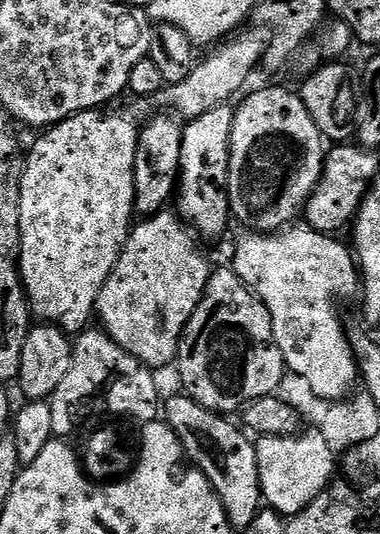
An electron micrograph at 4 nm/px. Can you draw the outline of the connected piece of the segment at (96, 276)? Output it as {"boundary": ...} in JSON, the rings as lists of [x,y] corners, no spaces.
{"boundary":[[[96,109],[93,111],[82,111],[80,115],[71,115],[68,119],[62,119],[60,123],[55,124],[54,127],[44,130],[43,135],[31,147],[31,152],[26,152],[25,162],[23,164],[23,176],[21,177],[21,245],[19,246],[19,272],[23,278],[23,287],[27,291],[27,304],[31,307],[31,314],[36,320],[42,321],[44,324],[52,327],[59,327],[61,330],[68,333],[79,333],[88,326],[87,323],[96,314],[95,306],[99,300],[101,289],[105,285],[105,281],[109,281],[109,273],[113,273],[113,269],[119,263],[119,258],[123,252],[123,246],[127,240],[127,236],[131,234],[133,226],[133,216],[135,215],[135,198],[133,197],[133,157],[137,157],[137,137],[139,136],[139,127],[131,119],[126,119],[123,115],[106,115],[108,112],[103,109]]]}

